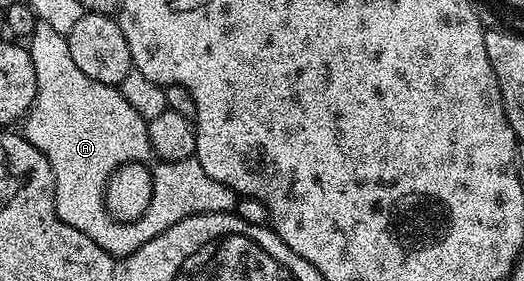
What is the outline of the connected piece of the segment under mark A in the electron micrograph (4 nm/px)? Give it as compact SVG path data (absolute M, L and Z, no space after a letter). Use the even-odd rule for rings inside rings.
M43 22L35 26L35 34L29 40L29 50L31 60L35 66L35 72L37 73L37 93L35 94L33 105L21 120L21 134L23 138L28 139L47 158L49 165L53 169L53 173L55 174L55 208L61 217L61 221L65 221L65 225L73 225L73 229L81 229L81 233L85 233L85 237L97 241L97 245L101 245L101 249L105 249L105 253L122 257L133 253L137 249L141 249L141 245L145 245L145 241L153 241L153 237L157 237L157 233L169 229L169 225L177 225L177 221L181 221L185 217L189 217L190 215L206 215L207 213L217 213L218 211L231 213L236 210L237 196L235 192L229 190L225 185L221 185L221 181L213 181L213 177L209 177L209 173L205 173L205 169L201 169L199 162L192 157L185 161L173 161L172 163L159 161L154 164L154 191L152 193L152 200L149 201L149 207L145 209L145 213L140 219L134 220L132 223L123 223L121 220L117 220L111 216L107 211L104 199L107 183L110 181L111 175L119 167L126 165L126 163L142 163L152 158L153 152L151 150L151 142L149 141L149 133L147 132L148 120L143 119L140 113L137 113L137 110L133 109L132 105L129 105L129 101L122 95L118 86L110 87L101 81L93 81L93 77L85 77L85 73L81 73L81 69L77 69L77 64L73 62L73 57L69 57L67 36L57 33L52 26Z

